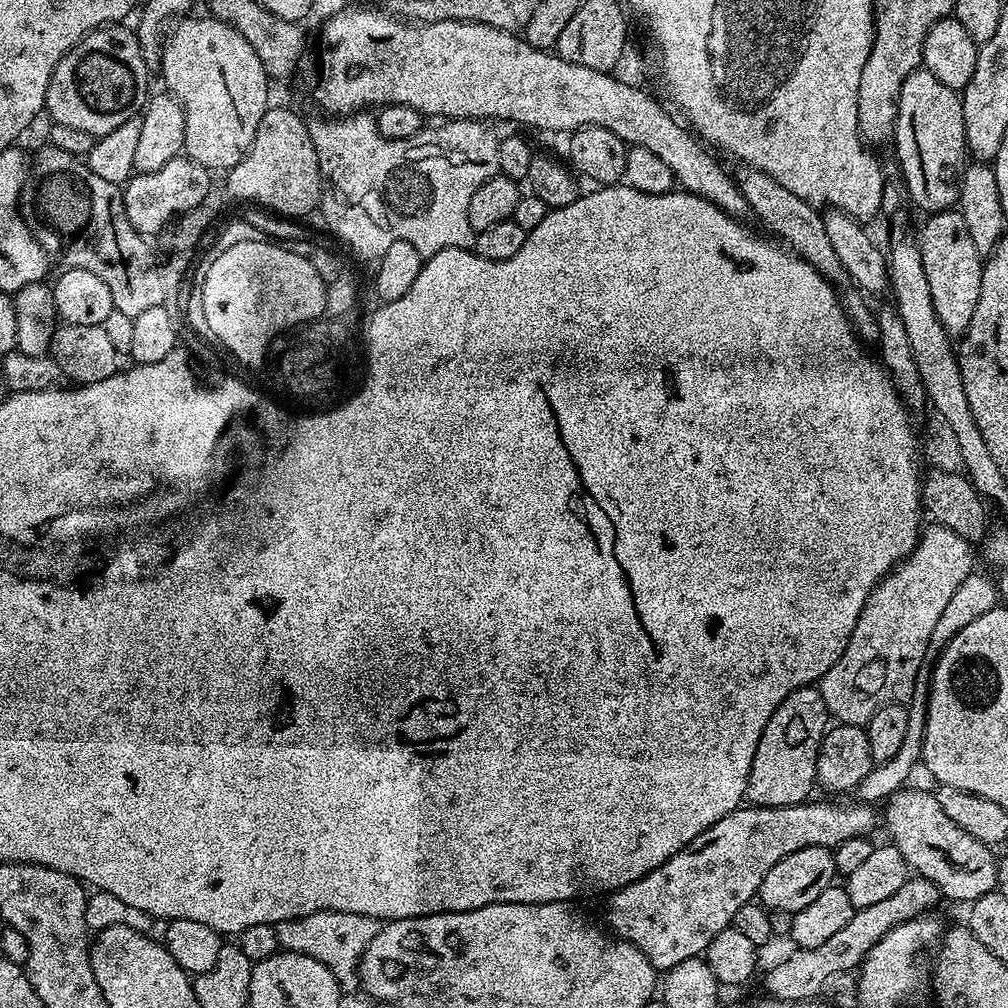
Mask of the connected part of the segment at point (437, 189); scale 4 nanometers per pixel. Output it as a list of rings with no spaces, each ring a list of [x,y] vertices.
[[[356,110],[351,114],[341,115],[339,118],[324,118],[328,120],[311,120],[307,121],[308,133],[314,142],[314,150],[318,154],[318,166],[320,167],[320,178],[322,181],[322,203],[318,209],[319,215],[324,215],[324,220],[328,223],[328,228],[344,244],[349,244],[354,251],[360,256],[372,256],[378,258],[389,248],[396,240],[410,242],[414,250],[422,257],[430,257],[438,254],[438,250],[447,248],[466,248],[471,249],[474,244],[474,230],[470,226],[468,210],[470,208],[470,198],[474,198],[474,190],[482,186],[492,176],[497,175],[496,166],[496,147],[498,136],[492,132],[487,132],[485,125],[481,121],[473,118],[471,120],[452,120],[444,122],[441,128],[425,127],[424,131],[419,132],[414,138],[409,140],[391,140],[382,138],[378,134],[376,117],[371,111]]]

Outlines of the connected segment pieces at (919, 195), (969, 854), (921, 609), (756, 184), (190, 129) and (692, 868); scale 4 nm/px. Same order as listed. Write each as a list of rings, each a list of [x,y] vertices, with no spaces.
[[[921,66],[902,82],[900,102],[896,105],[894,145],[904,175],[906,196],[924,214],[947,212],[960,199],[960,178],[966,167],[964,119],[961,93],[950,86],[942,86],[934,74]]]
[[[905,786],[897,790],[893,796],[888,797],[882,808],[882,824],[888,827],[891,843],[895,844],[902,858],[906,858],[909,869],[915,875],[934,882],[940,887],[941,897],[952,900],[965,900],[971,902],[982,898],[988,892],[996,891],[997,857],[992,857],[993,849],[989,845],[978,842],[971,834],[966,834],[962,826],[957,826],[949,816],[938,806],[935,791],[923,792],[920,788]]]
[[[932,522],[929,525],[929,528],[927,525],[921,531],[916,549],[876,583],[858,614],[858,620],[850,634],[850,640],[846,642],[846,648],[842,650],[842,656],[818,681],[829,717],[833,721],[867,726],[872,715],[884,704],[907,702],[912,699],[916,675],[925,667],[924,656],[929,655],[928,643],[934,625],[937,624],[944,607],[950,602],[954,590],[958,590],[961,582],[974,570],[973,545],[970,541],[954,534],[954,530],[941,524]]]
[[[747,166],[737,167],[734,172],[734,179],[737,186],[742,190],[742,198],[746,198],[749,213],[757,216],[766,227],[772,232],[777,232],[781,236],[779,239],[797,256],[801,256],[822,278],[826,278],[832,287],[836,289],[840,304],[844,307],[844,312],[848,315],[848,320],[852,323],[852,328],[856,331],[861,341],[879,341],[878,322],[873,309],[868,309],[865,293],[861,292],[852,279],[846,274],[842,262],[838,262],[838,254],[834,254],[834,246],[830,246],[830,238],[826,235],[826,226],[821,209],[814,204],[807,204],[798,194],[786,190],[786,186],[774,182],[768,174],[757,168]]]
[[[215,18],[192,19],[181,19],[175,25],[177,28],[173,32],[171,29],[165,35],[160,49],[158,71],[164,75],[163,87],[175,96],[184,111],[184,152],[188,159],[209,170],[227,170],[238,166],[238,162],[242,162],[242,158],[248,155],[248,149],[252,147],[258,122],[262,122],[262,114],[270,107],[270,77],[266,74],[258,54],[254,54],[254,46],[250,46],[250,42],[246,42],[246,38],[238,34],[238,30]]]
[[[812,803],[785,808],[741,806],[726,814],[665,864],[611,893],[607,897],[608,924],[613,929],[609,929],[632,944],[657,970],[703,957],[712,939],[732,924],[734,914],[753,903],[770,866],[782,862],[786,854],[806,846],[834,850],[850,838],[871,837],[876,824],[878,828],[873,805]]]

